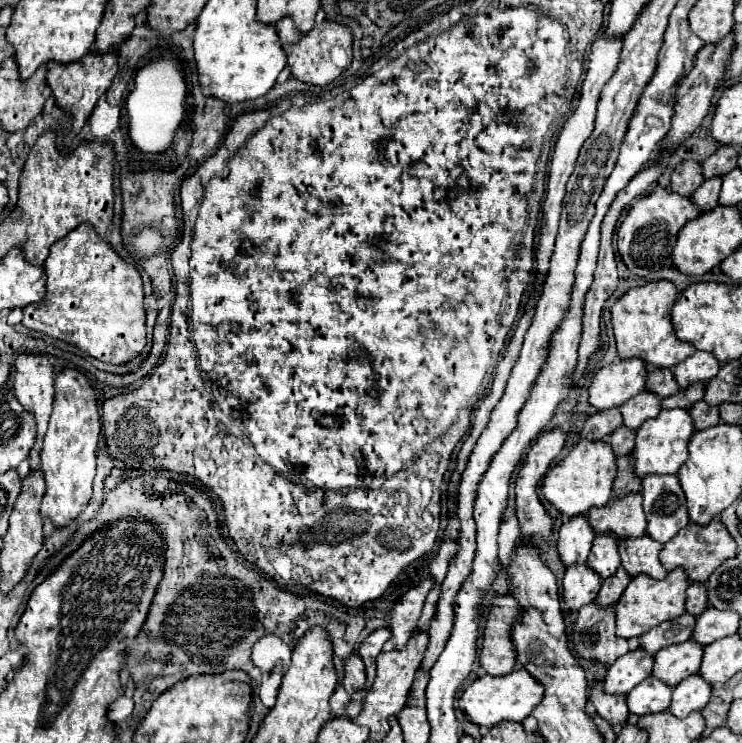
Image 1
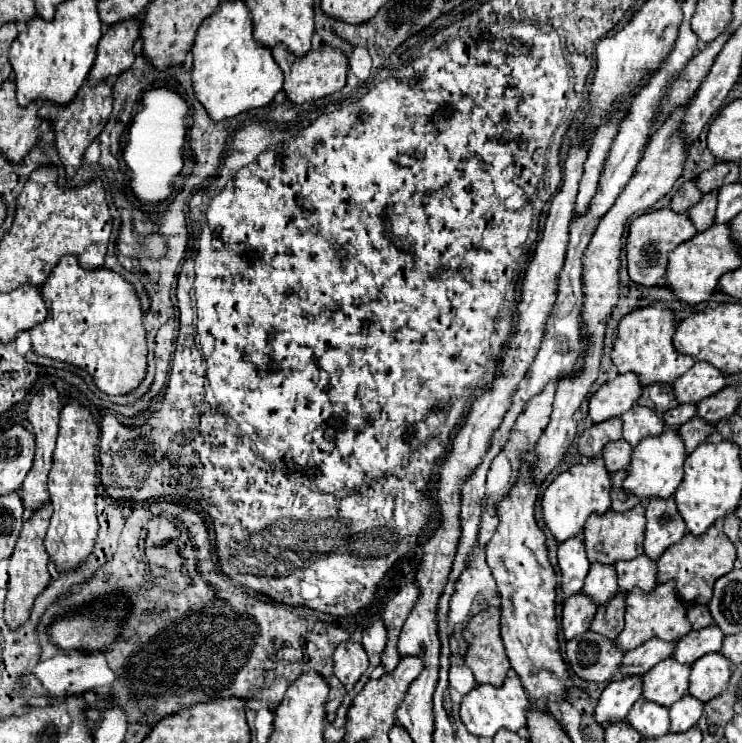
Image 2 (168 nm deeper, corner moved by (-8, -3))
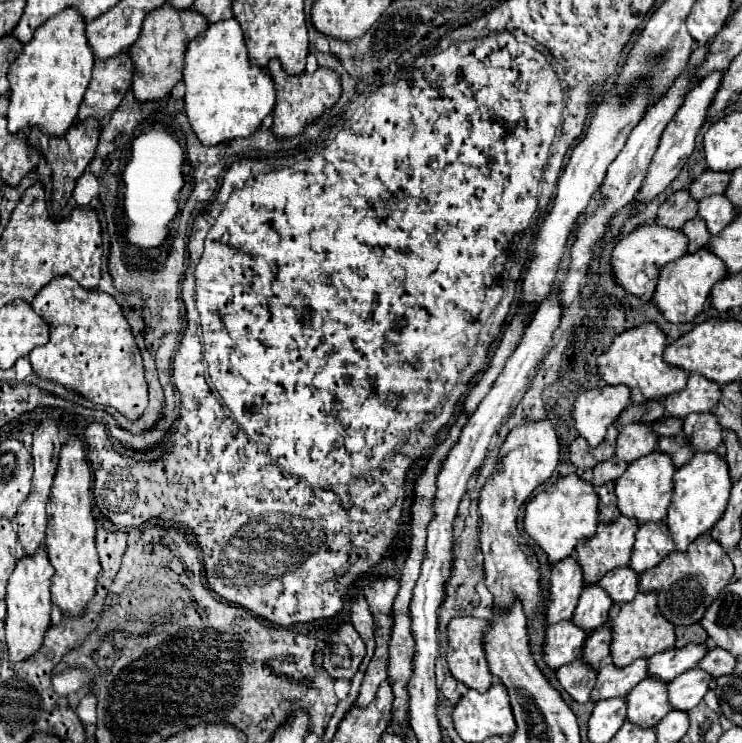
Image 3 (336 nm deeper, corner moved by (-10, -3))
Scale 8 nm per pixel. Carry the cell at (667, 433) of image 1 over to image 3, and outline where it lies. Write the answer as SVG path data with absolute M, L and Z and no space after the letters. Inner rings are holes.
M651 452L643 456L641 460L635 460L627 466L625 474L615 482L615 494L617 494L617 508L625 516L633 516L643 522L659 522L667 516L667 508L673 496L673 474L677 472L675 464L671 464L671 456L667 452Z

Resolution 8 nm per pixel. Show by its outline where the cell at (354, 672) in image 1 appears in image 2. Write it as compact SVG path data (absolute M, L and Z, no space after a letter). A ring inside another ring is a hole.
M355 640L341 642L333 652L333 674L347 690L353 688L353 684L361 678L367 666L369 666L367 654Z

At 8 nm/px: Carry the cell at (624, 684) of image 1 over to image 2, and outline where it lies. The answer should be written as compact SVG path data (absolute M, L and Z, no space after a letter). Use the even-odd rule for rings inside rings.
M625 676L625 680L609 682L595 708L595 722L601 726L623 722L627 712L639 698L641 698L639 676L629 676L629 678Z

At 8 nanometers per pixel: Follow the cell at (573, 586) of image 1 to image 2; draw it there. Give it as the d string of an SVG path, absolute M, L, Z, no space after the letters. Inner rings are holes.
M581 594L573 596L573 600L567 600L563 604L563 614L561 614L561 626L563 626L565 640L573 640L579 634L587 632L595 612L597 608L593 608L593 604L589 604L589 600L585 600L585 596Z

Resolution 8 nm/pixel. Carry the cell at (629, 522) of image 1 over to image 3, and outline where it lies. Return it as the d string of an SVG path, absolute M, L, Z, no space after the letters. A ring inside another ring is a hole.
M619 516L609 524L597 524L595 536L587 538L575 550L585 574L585 584L595 584L599 576L605 576L609 570L629 564L637 528L639 524L629 516Z

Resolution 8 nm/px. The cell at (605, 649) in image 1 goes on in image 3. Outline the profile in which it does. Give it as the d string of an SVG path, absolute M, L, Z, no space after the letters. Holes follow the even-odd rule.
M575 660L575 664L567 664L557 670L559 684L577 700L577 702L587 702L591 696L591 688L595 688L595 676L597 670L587 666L585 660Z

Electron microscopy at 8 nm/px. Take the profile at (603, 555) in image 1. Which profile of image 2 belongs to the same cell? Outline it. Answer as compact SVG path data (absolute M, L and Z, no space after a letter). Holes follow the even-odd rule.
M593 564L585 578L583 594L589 596L597 606L605 606L617 592L617 574L613 572L613 566Z

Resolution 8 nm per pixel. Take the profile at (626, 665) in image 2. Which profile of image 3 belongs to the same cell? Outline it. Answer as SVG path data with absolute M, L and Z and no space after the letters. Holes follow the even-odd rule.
M633 660L627 668L615 668L613 664L605 664L599 668L599 678L591 692L591 700L597 702L603 698L627 696L645 676L647 660Z

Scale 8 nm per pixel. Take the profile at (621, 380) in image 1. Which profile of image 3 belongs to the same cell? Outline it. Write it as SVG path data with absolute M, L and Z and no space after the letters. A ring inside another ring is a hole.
M625 384L583 392L573 406L573 418L579 436L587 438L591 446L601 444L607 426L617 420L617 416L629 404L629 398L631 390Z

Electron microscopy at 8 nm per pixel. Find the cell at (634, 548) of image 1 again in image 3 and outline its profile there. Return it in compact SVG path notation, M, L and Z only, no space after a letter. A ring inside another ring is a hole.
M623 566L623 568L615 568L615 570L607 572L599 580L599 584L609 592L613 602L629 602L637 596L639 576L641 576L639 572L631 570L629 566Z

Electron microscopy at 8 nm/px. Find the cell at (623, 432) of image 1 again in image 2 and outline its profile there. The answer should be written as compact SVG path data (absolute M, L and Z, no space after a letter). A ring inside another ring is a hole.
M617 440L613 444L607 444L601 452L607 472L613 474L617 470L627 470L629 460L631 460L631 452L633 452L633 448L629 444L625 444L625 440Z

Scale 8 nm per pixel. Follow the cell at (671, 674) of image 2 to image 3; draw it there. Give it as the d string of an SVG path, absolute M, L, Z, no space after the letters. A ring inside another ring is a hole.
M645 678L627 694L627 720L639 726L655 726L669 710L671 710L671 702L667 700L667 684L663 684L663 680Z

